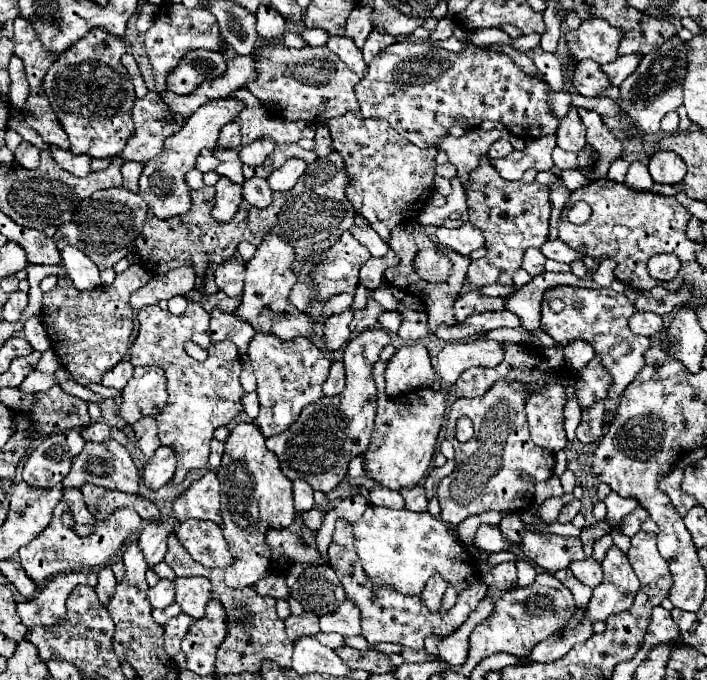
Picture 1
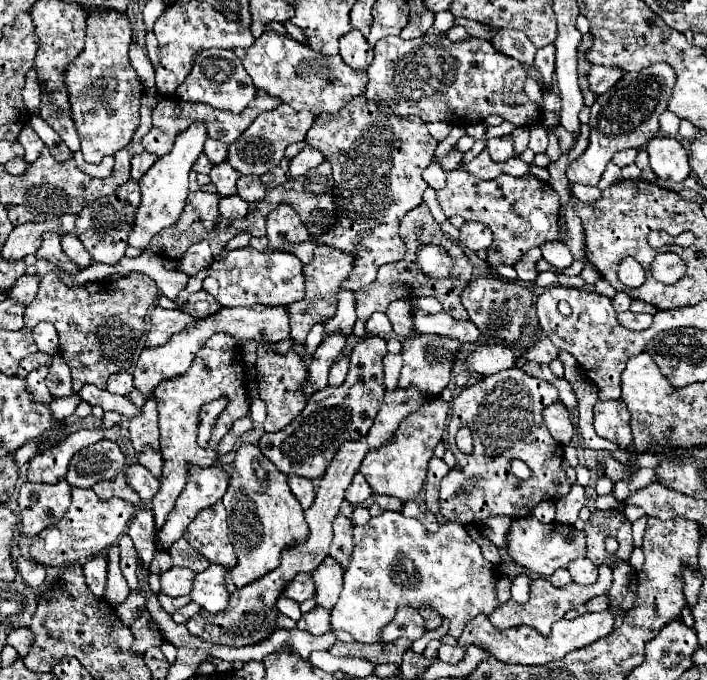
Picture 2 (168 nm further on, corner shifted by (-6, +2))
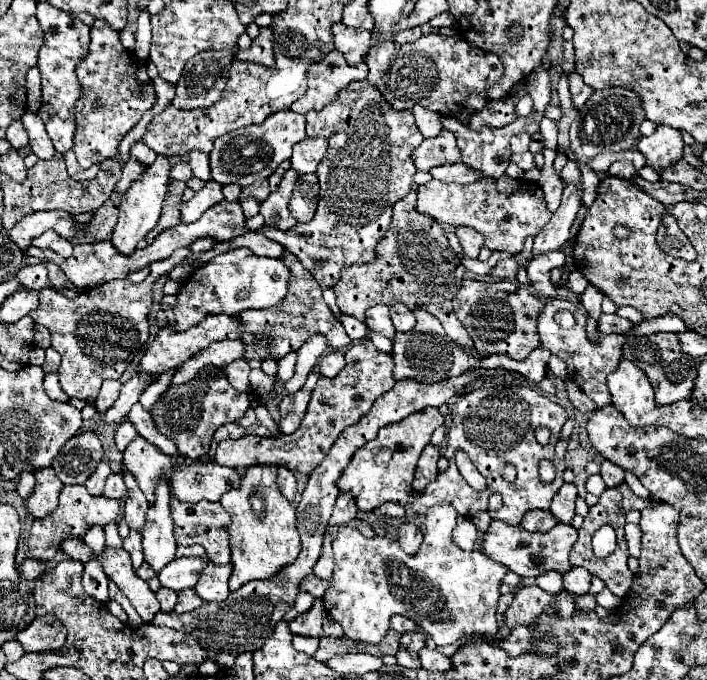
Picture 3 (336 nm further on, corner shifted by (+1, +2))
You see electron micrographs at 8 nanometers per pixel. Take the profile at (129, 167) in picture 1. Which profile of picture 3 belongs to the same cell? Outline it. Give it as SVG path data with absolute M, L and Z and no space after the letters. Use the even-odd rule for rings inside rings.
M137 140L133 146L131 146L131 158L135 158L135 160L139 160L139 162L143 162L143 164L153 164L155 162L155 158L157 158L157 154L155 154L155 150L151 150L149 146L145 146L141 140Z

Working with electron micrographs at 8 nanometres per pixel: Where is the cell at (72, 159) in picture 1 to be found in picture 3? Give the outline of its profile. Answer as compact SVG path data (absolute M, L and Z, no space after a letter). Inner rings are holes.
M25 112L23 118L21 118L23 126L27 128L29 132L29 146L31 150L41 158L41 160L47 160L47 158L53 158L55 154L55 148L53 148L53 142L43 126L43 120L35 114L35 112Z

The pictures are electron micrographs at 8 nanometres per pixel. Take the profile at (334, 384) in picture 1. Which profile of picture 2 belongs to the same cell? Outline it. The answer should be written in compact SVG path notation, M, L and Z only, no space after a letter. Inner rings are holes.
M340 358L338 362L334 362L332 370L330 370L330 378L328 378L328 384L330 386L340 386L344 380L346 380L346 374L348 374L348 358Z

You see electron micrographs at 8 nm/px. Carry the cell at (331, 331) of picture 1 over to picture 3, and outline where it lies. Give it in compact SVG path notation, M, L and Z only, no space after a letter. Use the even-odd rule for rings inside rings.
M311 372L305 386L295 392L293 396L283 396L281 404L279 404L279 412L281 412L281 432L283 434L293 434L299 428L299 422L303 420L305 412L307 412L307 404L311 398L311 392L317 384L319 374Z

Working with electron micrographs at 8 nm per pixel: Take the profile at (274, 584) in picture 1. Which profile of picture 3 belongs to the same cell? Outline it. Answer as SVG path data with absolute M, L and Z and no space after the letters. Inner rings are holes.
M309 574L309 576L303 580L303 584L301 584L301 590L303 590L303 592L309 592L309 594L313 594L315 598L321 598L329 586L331 586L331 578L329 578L329 580L321 580L319 576L315 576L315 574Z

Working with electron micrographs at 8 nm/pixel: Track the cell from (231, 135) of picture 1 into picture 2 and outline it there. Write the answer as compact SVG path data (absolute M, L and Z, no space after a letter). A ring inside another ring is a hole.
M208 138L208 140L206 140L206 146L204 146L204 154L206 154L206 156L210 158L210 162L214 162L214 164L224 162L226 156L228 156L228 144Z

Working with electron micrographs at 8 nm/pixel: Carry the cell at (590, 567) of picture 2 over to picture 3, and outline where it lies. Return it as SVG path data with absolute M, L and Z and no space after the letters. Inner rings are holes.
M579 566L563 574L563 588L571 594L587 594L589 586L591 586L591 574L587 574L587 570Z

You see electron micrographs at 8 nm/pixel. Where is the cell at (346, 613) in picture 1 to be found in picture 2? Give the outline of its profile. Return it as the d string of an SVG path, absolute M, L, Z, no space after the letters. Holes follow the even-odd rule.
M382 512L370 518L364 526L354 526L354 554L350 568L344 574L344 588L338 604L332 608L330 630L344 630L358 642L378 642L378 634L394 616L398 606L432 606L442 618L450 618L452 636L460 636L464 622L476 614L492 614L496 610L494 586L498 582L498 566L484 560L480 546L468 536L466 528L458 522L444 522L438 532L428 532L416 518L406 518L400 512Z

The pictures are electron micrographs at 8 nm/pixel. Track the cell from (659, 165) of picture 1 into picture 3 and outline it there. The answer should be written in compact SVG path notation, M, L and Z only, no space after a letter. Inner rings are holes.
M657 126L651 136L639 138L639 152L655 170L675 164L677 160L681 160L683 152L681 130L675 130L671 126Z

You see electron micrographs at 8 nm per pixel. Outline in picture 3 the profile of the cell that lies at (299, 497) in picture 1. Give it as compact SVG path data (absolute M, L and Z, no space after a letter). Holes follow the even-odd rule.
M279 466L279 476L277 476L277 486L279 490L283 492L283 496L293 502L295 498L295 492L297 492L297 482L295 482L295 476L291 470L287 470L285 466Z

